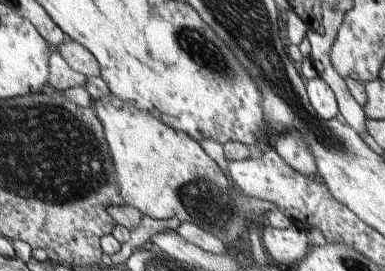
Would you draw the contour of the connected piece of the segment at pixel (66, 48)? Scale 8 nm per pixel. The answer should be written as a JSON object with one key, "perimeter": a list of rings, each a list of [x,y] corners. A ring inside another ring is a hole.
{"perimeter":[[[66,39],[62,45],[59,45],[57,51],[74,71],[85,75],[88,79],[101,77],[96,56],[78,42]]]}

